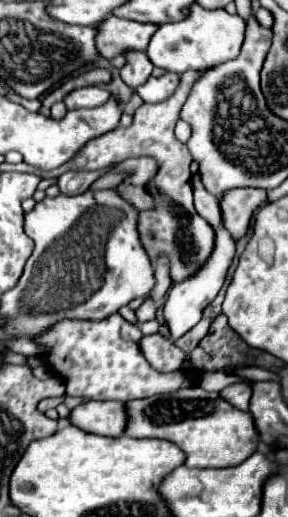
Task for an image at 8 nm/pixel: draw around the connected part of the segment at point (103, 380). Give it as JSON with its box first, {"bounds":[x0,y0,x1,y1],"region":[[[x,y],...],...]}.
{"bounds":[36,313,196,401],"region":[[[120,313],[106,317],[104,321],[60,321],[56,331],[50,329],[36,343],[48,345],[48,367],[58,375],[68,395],[78,395],[86,399],[116,399],[132,401],[140,397],[150,397],[156,393],[170,393],[172,389],[182,389],[196,383],[196,377],[184,371],[158,373],[140,353],[140,329],[126,321]]]}

